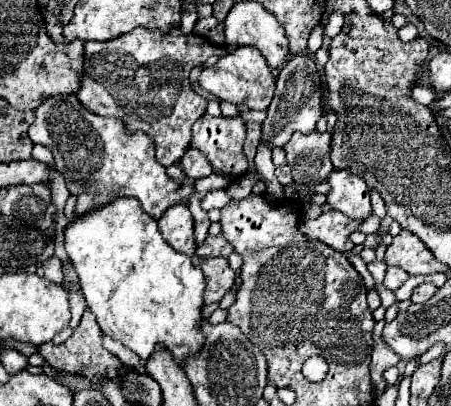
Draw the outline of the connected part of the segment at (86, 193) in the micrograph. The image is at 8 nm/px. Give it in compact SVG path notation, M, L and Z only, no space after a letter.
M74 95L46 99L36 109L36 121L28 135L32 143L46 145L56 159L56 171L66 179L66 187L76 195L76 215L86 215L120 197L134 197L152 219L160 219L170 205L188 205L178 195L180 181L168 177L166 169L154 157L154 141L146 133L130 135L122 121L100 117L84 109Z

